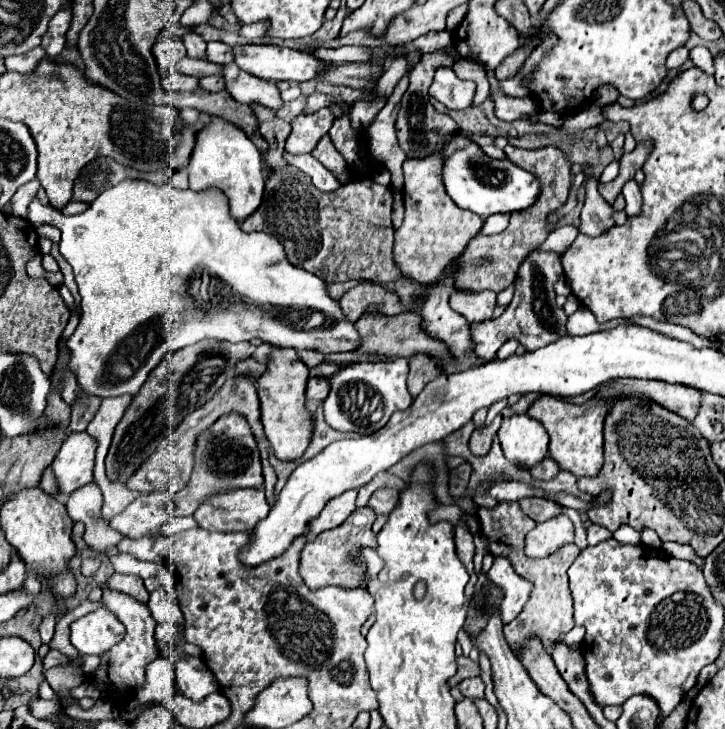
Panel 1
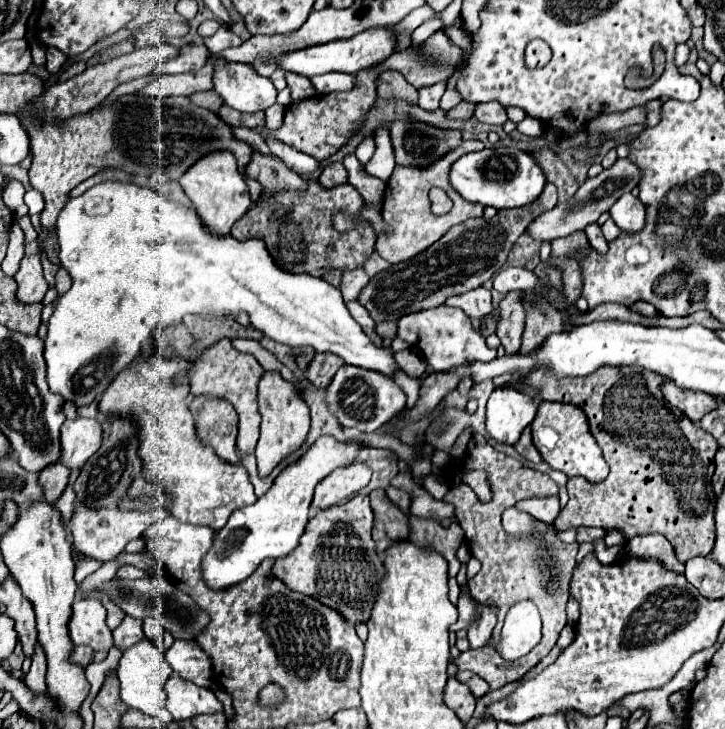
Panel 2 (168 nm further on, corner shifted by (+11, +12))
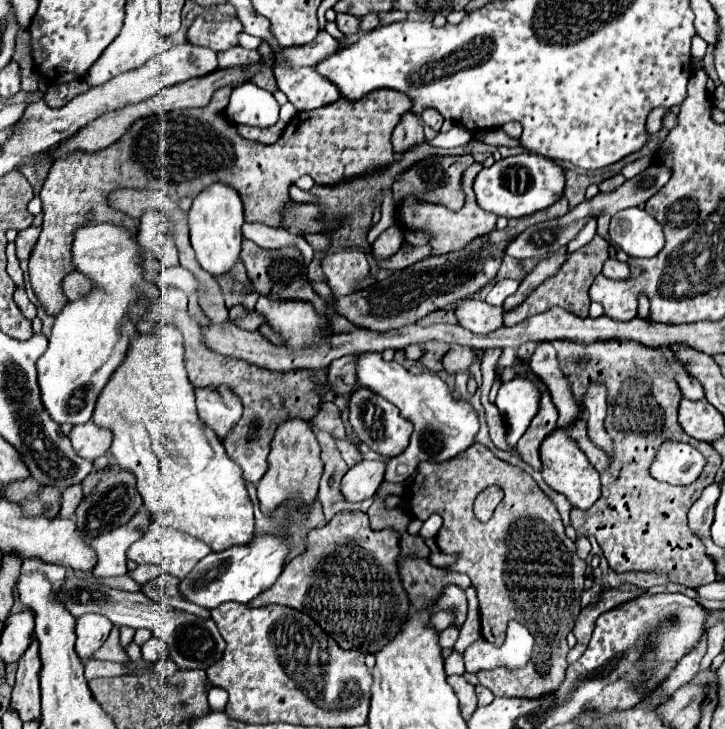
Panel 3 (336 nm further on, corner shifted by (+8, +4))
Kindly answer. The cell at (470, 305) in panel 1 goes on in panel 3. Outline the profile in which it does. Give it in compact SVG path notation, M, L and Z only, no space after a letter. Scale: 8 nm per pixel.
M466 300L458 306L458 324L474 334L488 334L502 326L502 308L490 306L482 300Z

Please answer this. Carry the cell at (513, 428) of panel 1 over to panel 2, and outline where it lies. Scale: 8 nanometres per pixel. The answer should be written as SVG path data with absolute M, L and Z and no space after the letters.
M497 388L487 402L487 434L501 444L515 444L521 432L533 422L537 406L531 396L517 392L515 388Z

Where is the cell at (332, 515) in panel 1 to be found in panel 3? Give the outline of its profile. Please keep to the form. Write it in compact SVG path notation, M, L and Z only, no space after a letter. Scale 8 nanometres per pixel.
M362 460L352 466L342 478L342 494L346 496L346 500L358 502L372 498L384 482L384 470L386 462L380 460Z

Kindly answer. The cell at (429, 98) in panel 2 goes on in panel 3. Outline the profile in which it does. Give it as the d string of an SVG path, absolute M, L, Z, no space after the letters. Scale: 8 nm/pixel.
M424 110L424 112L422 112L422 120L424 120L432 130L436 130L436 132L440 132L440 126L442 126L442 122L444 122L444 118L442 118L436 110Z

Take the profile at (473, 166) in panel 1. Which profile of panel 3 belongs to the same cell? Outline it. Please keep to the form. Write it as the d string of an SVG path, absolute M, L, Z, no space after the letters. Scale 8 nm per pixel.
M518 154L498 160L490 168L484 168L476 178L474 192L480 208L484 208L486 212L494 212L504 218L520 218L544 210L560 200L564 182L564 168L554 160L536 154Z

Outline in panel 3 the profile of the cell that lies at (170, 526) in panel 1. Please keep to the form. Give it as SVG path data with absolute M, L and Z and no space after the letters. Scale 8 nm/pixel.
M120 526L114 528L112 532L104 532L104 536L98 536L92 540L92 548L98 554L98 564L92 570L96 578L110 578L110 576L124 576L126 570L126 550L130 548L132 542L136 542L142 534L128 528Z

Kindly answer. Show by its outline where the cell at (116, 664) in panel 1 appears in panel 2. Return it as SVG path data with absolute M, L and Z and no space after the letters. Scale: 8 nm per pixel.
M125 616L123 622L113 630L113 644L125 652L127 648L135 646L137 642L145 640L145 632L143 632L143 622L133 618L133 616Z

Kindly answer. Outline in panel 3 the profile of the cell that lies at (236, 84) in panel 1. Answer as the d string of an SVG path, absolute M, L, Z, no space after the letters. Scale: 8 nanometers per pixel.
M246 84L246 90L232 90L226 116L234 124L270 128L278 122L280 106L276 98L254 84Z

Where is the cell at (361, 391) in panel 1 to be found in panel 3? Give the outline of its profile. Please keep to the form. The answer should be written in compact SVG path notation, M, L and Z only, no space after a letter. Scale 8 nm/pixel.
M360 388L352 394L352 398L350 398L350 424L352 424L352 430L362 444L370 446L374 452L388 456L388 458L402 454L406 450L410 434L412 434L412 424L408 424L408 420L404 420L400 416L398 408L368 388Z

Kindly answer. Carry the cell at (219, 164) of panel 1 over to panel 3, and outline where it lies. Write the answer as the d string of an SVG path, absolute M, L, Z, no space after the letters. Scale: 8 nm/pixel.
M212 184L202 194L198 194L192 202L188 212L188 226L190 226L190 244L196 252L198 264L210 272L212 276L224 276L232 272L234 264L240 258L240 242L242 232L240 226L244 224L244 208L240 204L238 192L226 184Z

